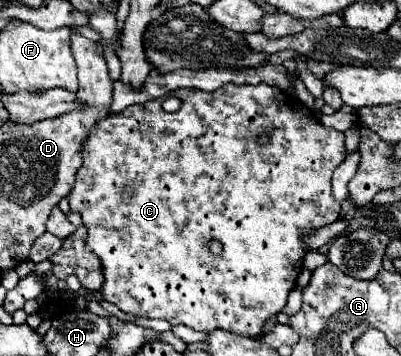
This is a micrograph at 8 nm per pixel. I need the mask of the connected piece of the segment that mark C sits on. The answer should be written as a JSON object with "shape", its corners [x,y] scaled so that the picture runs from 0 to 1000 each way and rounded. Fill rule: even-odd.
{"shape":[[[566,236],[536,258],[471,247],[471,253],[431,253],[426,270],[441,270],[456,281],[451,309],[436,320],[416,320],[401,303],[401,281],[377,281],[377,343],[362,337],[367,309],[357,292],[322,298],[317,309],[297,315],[297,331],[272,326],[272,331],[252,331],[247,343],[237,343],[237,354],[227,360],[227,376],[217,376],[207,399],[207,466],[197,472],[192,506],[167,551],[172,579],[182,596],[202,601],[207,629],[222,652],[217,691],[252,730],[257,781],[262,781],[252,803],[252,831],[262,843],[292,854],[307,876],[327,876],[327,882],[367,888],[367,893],[406,893],[426,916],[461,910],[501,933],[556,921],[556,927],[591,933],[601,944],[641,949],[656,933],[661,904],[711,865],[716,831],[736,809],[741,775],[756,753],[756,725],[766,713],[761,663],[845,618],[850,579],[825,545],[825,489],[865,433],[860,404],[855,404],[860,382],[840,365],[820,365],[800,354],[796,337],[776,320],[776,309],[756,287],[666,236],[641,236],[641,242]],[[656,371],[676,376],[676,404],[651,416],[641,404],[641,382]],[[526,669],[551,674],[556,708],[549,716],[526,713],[521,702]]]}

